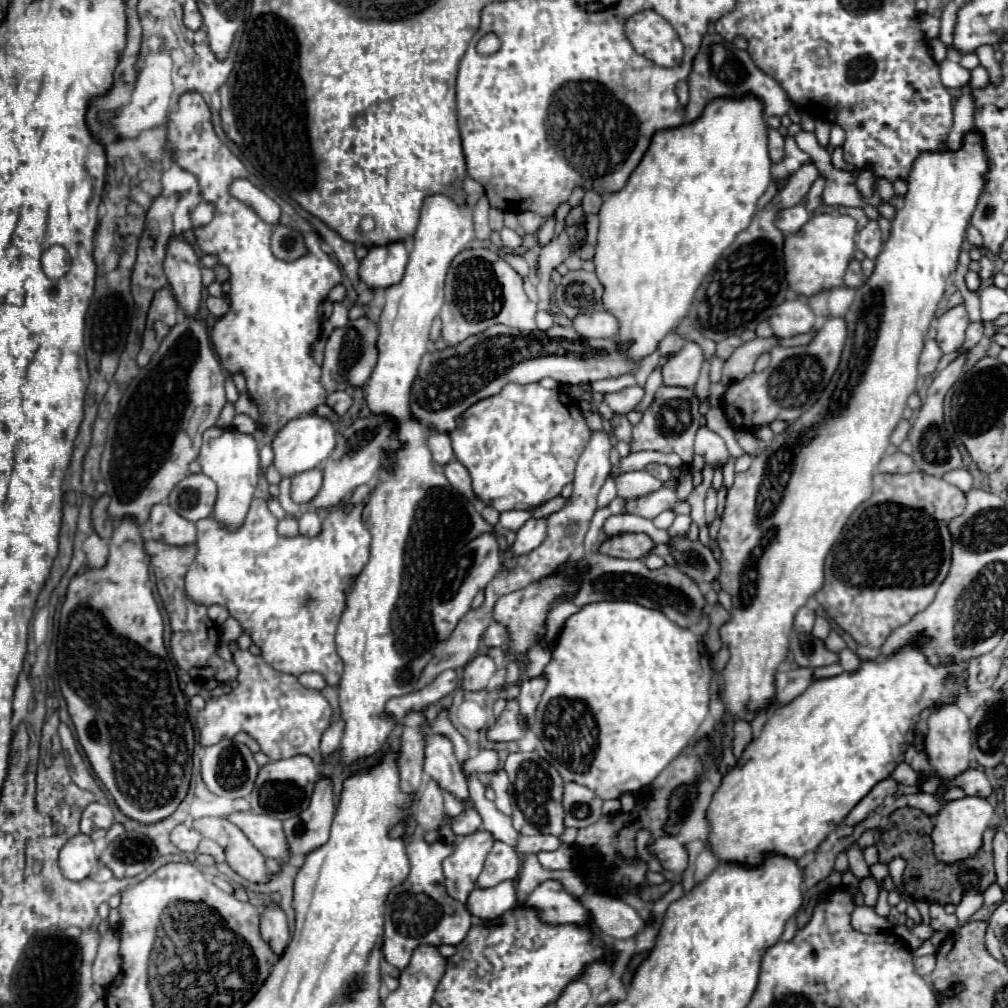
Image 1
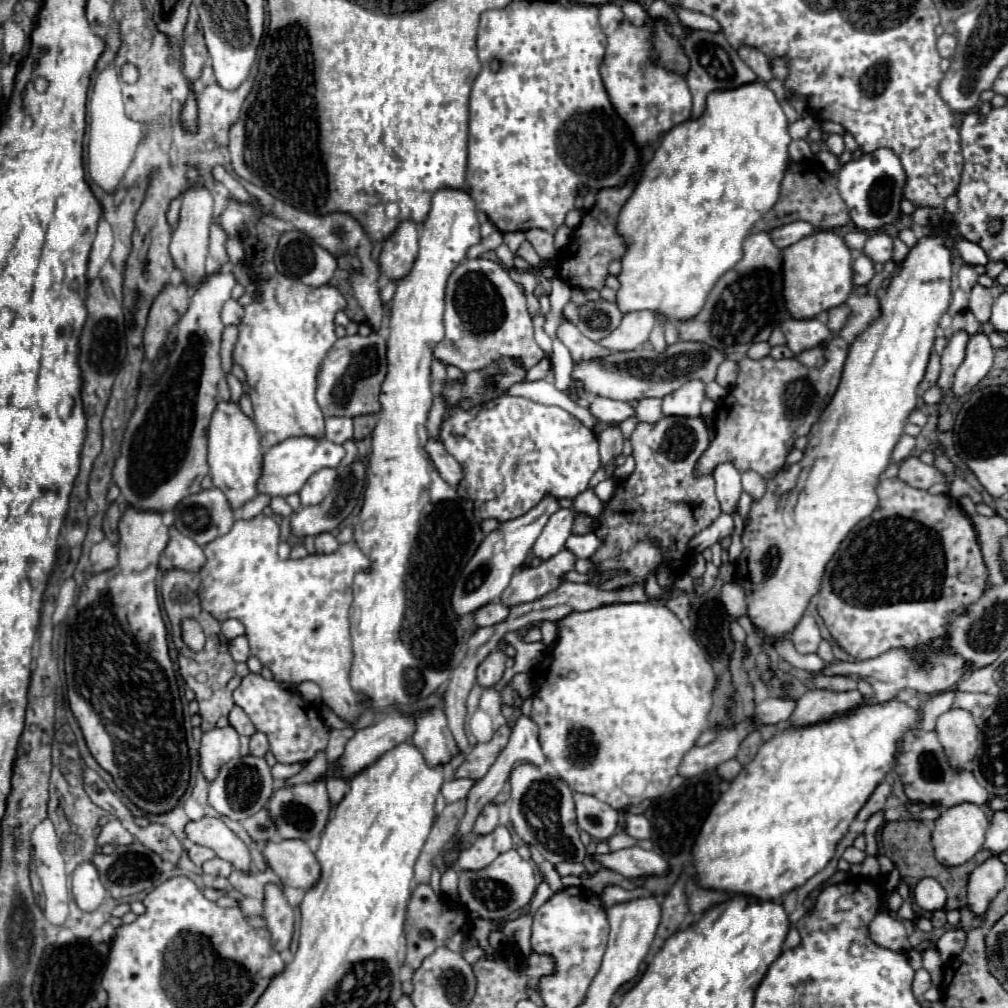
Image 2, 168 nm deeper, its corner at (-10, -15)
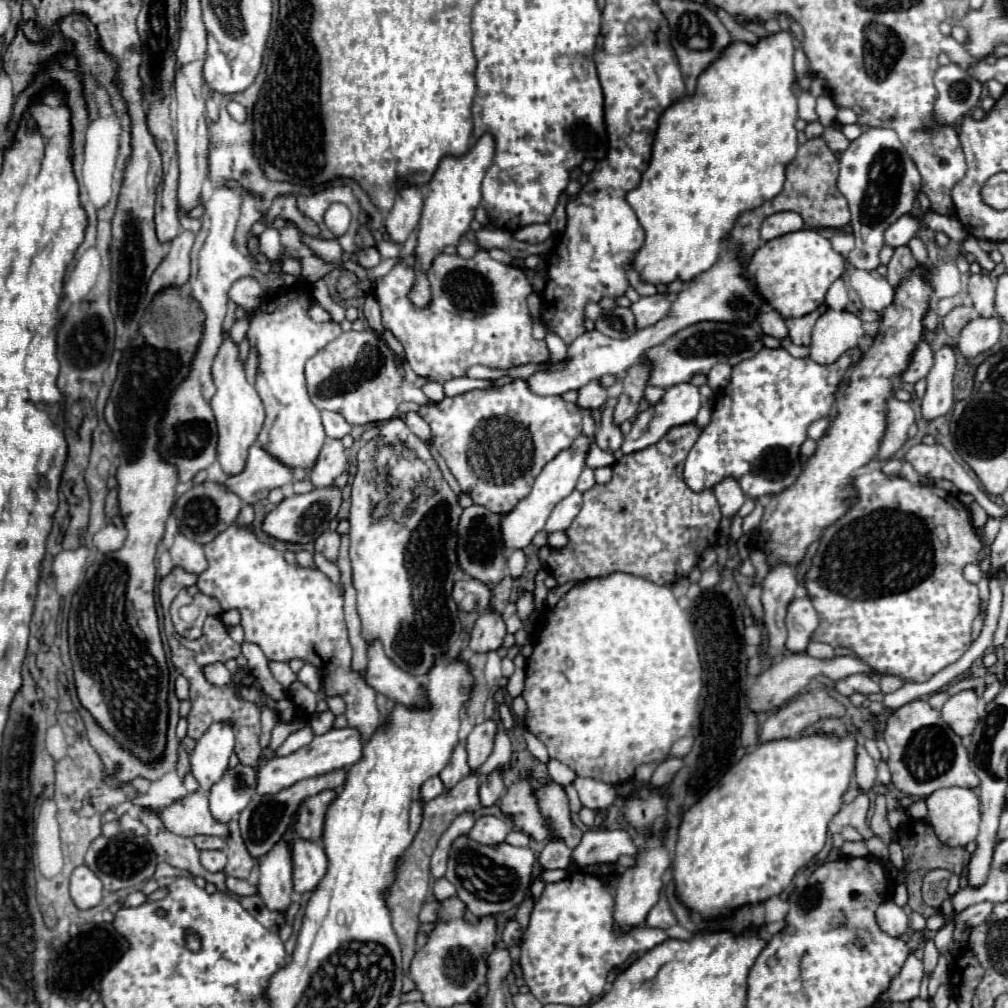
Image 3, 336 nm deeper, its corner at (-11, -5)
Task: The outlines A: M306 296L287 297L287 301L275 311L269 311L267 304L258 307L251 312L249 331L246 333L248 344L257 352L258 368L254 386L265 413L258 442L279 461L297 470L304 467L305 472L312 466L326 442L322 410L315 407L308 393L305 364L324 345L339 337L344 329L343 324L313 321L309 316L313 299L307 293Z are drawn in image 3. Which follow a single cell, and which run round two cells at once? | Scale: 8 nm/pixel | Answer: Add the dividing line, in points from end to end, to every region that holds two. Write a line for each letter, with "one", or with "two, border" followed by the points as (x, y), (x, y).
A: one

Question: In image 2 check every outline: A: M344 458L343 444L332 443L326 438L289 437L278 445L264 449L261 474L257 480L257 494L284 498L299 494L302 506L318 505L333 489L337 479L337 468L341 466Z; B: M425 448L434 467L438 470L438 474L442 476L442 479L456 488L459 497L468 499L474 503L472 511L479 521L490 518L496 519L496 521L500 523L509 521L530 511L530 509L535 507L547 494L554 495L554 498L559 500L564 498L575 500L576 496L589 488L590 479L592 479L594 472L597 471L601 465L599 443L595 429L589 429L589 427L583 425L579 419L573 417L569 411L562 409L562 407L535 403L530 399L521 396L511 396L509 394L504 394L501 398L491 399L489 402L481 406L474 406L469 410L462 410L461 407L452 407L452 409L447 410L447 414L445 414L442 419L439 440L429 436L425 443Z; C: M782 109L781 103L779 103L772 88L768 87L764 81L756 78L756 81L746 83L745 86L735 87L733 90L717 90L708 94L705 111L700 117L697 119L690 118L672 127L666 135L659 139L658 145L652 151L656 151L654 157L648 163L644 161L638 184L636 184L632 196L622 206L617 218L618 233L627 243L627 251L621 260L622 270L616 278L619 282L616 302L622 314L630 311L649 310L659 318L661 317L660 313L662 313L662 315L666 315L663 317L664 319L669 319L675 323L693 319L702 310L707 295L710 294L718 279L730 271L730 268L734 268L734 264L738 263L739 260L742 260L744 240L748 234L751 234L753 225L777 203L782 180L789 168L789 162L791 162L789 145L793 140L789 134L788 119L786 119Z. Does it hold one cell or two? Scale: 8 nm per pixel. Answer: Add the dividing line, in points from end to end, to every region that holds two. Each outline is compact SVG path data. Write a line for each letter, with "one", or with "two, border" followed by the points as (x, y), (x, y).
A: two, border (336, 468), (326, 466), (317, 470), (303, 484), (299, 493)
B: two, border (440, 439), (445, 450), (461, 467), (462, 476), (456, 487)
C: one

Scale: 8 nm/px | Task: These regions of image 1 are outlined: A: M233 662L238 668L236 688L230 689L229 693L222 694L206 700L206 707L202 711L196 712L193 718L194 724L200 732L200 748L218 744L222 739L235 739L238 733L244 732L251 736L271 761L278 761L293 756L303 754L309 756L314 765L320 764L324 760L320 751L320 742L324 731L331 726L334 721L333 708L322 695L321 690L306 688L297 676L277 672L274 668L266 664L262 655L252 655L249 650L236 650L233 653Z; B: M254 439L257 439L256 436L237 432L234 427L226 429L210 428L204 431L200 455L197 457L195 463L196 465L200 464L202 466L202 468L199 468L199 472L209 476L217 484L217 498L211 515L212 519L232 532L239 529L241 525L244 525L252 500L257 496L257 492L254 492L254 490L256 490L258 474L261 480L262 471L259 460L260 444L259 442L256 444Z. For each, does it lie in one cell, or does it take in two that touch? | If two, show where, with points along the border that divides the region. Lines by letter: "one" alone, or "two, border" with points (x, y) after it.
A: one
B: one

